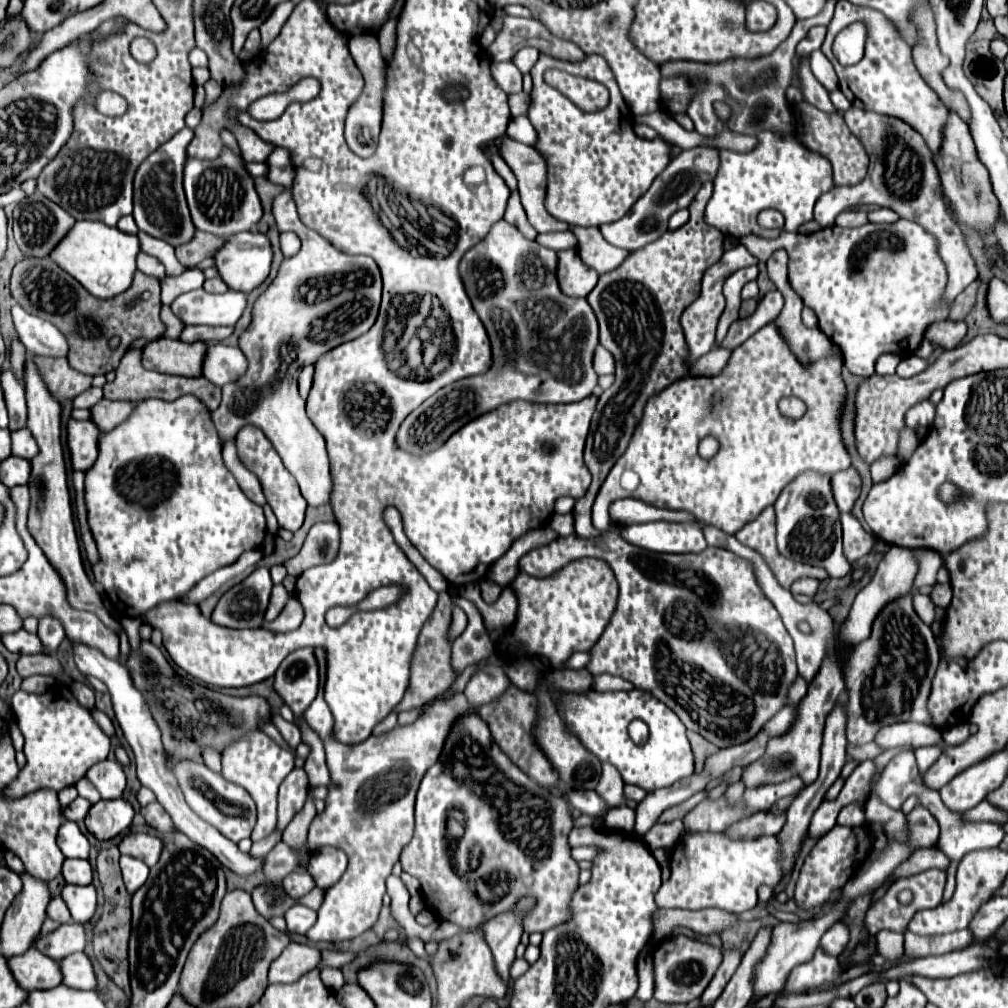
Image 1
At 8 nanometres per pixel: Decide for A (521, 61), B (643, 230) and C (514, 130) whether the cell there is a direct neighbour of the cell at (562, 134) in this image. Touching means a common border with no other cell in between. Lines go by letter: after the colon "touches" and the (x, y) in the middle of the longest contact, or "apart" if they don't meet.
A: touches (535, 62)
B: touches (638, 199)
C: touches (534, 128)

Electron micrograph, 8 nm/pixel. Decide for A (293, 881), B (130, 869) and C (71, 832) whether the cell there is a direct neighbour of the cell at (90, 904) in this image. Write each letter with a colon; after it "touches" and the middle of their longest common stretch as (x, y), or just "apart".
A: apart
B: apart
C: apart

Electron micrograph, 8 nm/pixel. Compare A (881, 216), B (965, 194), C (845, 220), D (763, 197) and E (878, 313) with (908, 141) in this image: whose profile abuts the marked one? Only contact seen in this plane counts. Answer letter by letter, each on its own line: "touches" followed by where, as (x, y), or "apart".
A: touches (888, 208)
B: touches (939, 178)
C: touches (845, 210)
D: touches (818, 199)
E: touches (938, 252)

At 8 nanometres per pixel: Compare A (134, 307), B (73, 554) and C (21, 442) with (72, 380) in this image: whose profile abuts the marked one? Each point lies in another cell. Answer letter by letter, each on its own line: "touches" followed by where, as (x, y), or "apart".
A: touches (76, 369)
B: touches (45, 382)
C: apart

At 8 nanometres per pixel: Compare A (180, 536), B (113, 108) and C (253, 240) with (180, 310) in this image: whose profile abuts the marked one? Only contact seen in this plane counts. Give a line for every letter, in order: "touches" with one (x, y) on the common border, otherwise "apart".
A: apart
B: apart
C: touches (239, 290)

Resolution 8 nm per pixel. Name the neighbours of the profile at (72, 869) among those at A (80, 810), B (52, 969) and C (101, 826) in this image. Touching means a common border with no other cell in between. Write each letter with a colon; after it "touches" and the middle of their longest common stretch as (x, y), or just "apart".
A: apart
B: apart
C: apart

